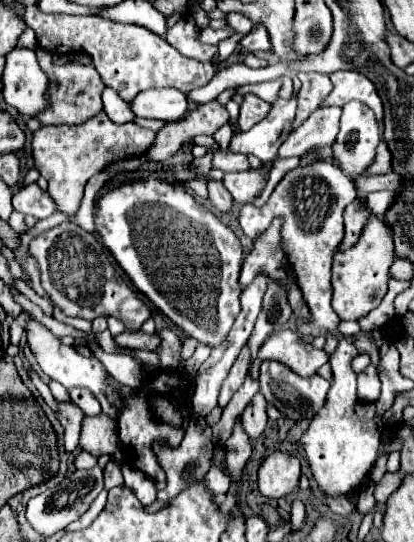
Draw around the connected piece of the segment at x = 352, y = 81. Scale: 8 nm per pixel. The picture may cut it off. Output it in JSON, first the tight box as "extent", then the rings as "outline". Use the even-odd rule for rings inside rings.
{"extent":[321,71,383,127],"outline":[[[337,71],[331,75],[331,81],[333,81],[333,91],[321,103],[321,107],[333,107],[333,105],[343,107],[347,101],[357,99],[375,113],[379,127],[383,127],[381,99],[377,95],[377,89],[373,89],[373,83],[365,75],[353,71]]]}

